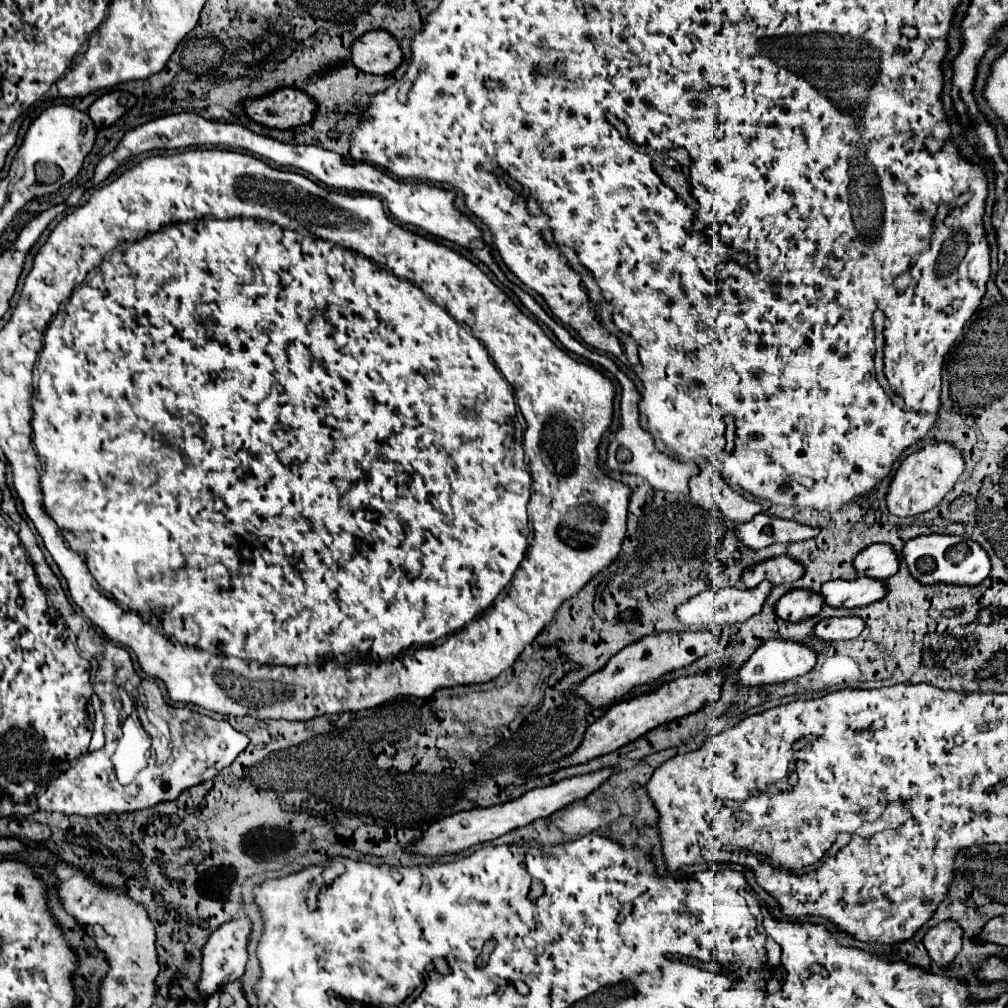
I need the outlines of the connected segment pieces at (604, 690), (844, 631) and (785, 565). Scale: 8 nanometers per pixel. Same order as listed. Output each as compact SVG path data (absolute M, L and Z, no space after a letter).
M698 630L698 632L656 632L650 636L644 636L642 640L636 640L622 648L616 656L610 658L610 662L596 674L588 676L584 682L574 686L574 696L584 698L592 708L608 708L614 702L622 700L624 694L628 694L638 684L654 684L662 674L684 668L710 652L716 646L718 636L710 630Z
M846 616L846 618L824 618L814 628L818 638L826 640L852 640L864 630L866 622L858 616Z
M782 554L768 558L760 564L748 566L742 574L742 582L746 588L754 588L762 580L770 580L772 584L782 584L782 582L796 582L802 576L804 576L804 566L798 560Z

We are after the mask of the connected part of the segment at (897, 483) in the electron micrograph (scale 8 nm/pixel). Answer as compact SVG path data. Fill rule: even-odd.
M926 444L908 458L904 458L890 482L886 492L886 506L894 516L916 516L926 510L932 510L946 492L952 490L958 476L962 474L964 460L958 450L950 444Z

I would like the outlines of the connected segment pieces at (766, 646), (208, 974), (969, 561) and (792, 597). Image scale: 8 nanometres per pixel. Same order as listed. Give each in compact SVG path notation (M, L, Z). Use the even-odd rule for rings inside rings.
M768 640L758 648L738 672L740 686L762 686L792 680L810 672L816 652L794 640Z
M238 918L222 924L216 932L212 932L208 944L202 950L202 980L200 980L200 990L204 994L214 994L222 984L230 980L238 980L244 974L244 966L248 960L248 940L252 932L252 922L248 918Z
M922 534L908 540L904 546L904 560L910 574L922 584L980 584L990 574L990 560L986 550L968 536L958 534Z
M796 588L778 600L776 614L782 620L798 622L802 618L816 616L820 612L822 604L824 604L824 600L822 600L820 592L814 592L810 588Z

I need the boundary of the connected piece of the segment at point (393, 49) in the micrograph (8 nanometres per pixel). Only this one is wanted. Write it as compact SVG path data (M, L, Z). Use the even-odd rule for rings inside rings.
M372 30L354 42L352 62L368 74L392 74L402 64L402 50L390 32Z

